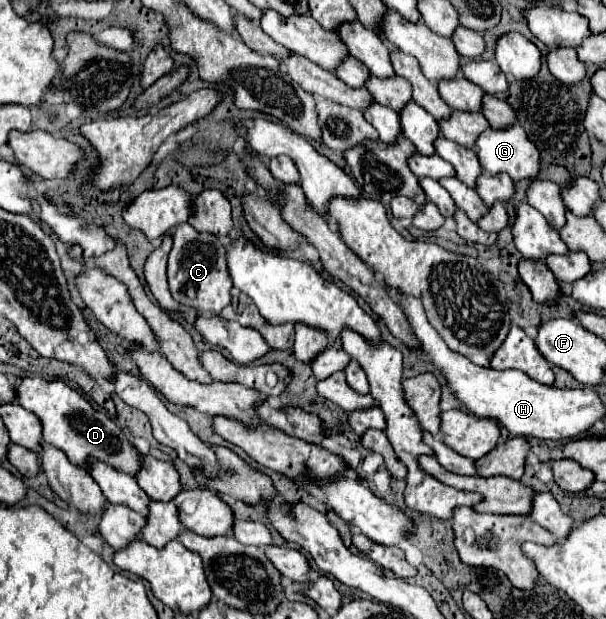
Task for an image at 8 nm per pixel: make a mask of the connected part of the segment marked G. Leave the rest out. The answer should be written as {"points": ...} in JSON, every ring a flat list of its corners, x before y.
{"points":[[514,125,510,129,504,131,496,131,496,129,488,129,484,131,478,141,476,141,476,155,480,159,480,165,486,173,490,175,500,175,500,173,508,173,510,179,514,183,522,181,522,179,536,179,538,173,542,171,542,163,540,163,540,151,538,147,530,141,528,133,520,127]]}

